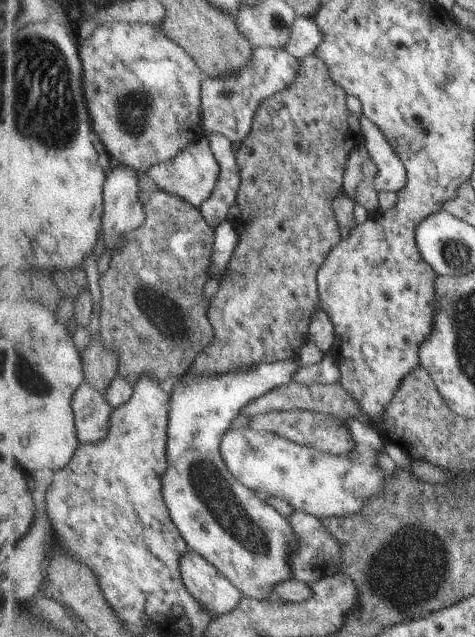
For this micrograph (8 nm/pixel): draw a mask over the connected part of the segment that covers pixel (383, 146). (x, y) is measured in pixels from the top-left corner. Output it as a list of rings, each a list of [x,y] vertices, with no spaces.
[[[365,116],[360,121],[368,153],[378,168],[372,182],[374,190],[377,194],[400,191],[408,181],[406,166],[377,124]]]

